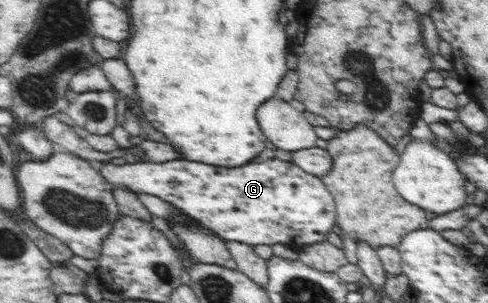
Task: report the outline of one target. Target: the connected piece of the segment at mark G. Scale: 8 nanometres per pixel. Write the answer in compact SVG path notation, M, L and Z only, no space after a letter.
M269 154L260 162L248 162L246 165L240 167L226 168L212 166L206 163L200 163L196 161L186 160L184 158L176 158L174 160L169 160L163 163L154 162L138 162L138 163L128 163L123 165L115 165L112 162L97 162L97 170L102 174L104 179L112 184L114 187L126 188L127 190L132 190L133 194L144 193L147 195L154 195L164 201L170 202L175 207L184 211L188 216L197 220L202 226L212 230L218 234L223 240L228 242L240 242L248 245L276 245L276 243L283 244L287 247L298 249L299 247L310 246L316 242L324 242L327 240L326 233L332 231L332 227L336 225L336 205L331 193L328 188L324 186L323 180L320 176L312 175L301 167L298 167L292 161L282 161L275 158Z

